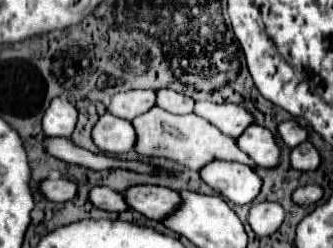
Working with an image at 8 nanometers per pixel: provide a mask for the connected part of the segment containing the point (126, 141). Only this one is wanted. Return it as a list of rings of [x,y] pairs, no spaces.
[[[105,113],[99,117],[99,121],[93,125],[91,131],[93,143],[107,155],[119,155],[133,149],[133,125],[125,119],[113,117]]]

